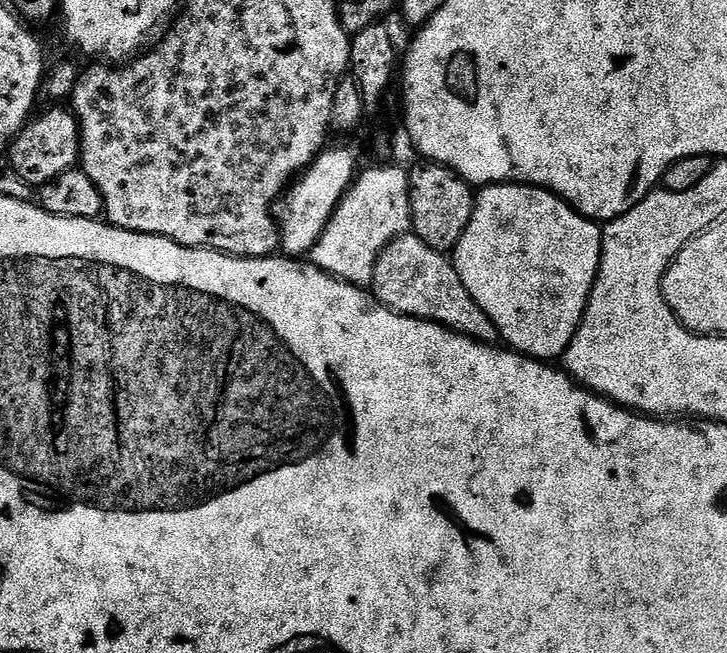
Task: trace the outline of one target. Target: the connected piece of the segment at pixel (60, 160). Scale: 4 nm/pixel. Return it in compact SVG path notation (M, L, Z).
M48 106L43 110L41 116L36 114L29 119L10 145L14 171L32 190L40 189L50 178L58 178L58 174L77 167L80 158L80 128L75 114L64 106Z

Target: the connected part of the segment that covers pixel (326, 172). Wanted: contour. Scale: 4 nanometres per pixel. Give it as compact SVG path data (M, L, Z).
M325 147L310 167L287 189L278 208L280 248L288 258L304 258L311 253L318 238L326 230L340 199L358 175L356 160L348 148Z

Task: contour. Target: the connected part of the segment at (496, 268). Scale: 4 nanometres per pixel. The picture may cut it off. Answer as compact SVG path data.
M490 184L481 187L475 193L475 198L474 210L470 214L470 226L466 226L462 238L456 243L450 256L452 263L456 265L458 270L458 278L462 278L462 286L466 286L466 290L470 290L470 298L474 298L474 302L478 302L478 306L482 306L482 310L486 310L486 318L490 318L490 322L494 322L500 340L511 351L521 352L524 356L532 356L535 360L559 361L570 346L570 342L582 322L592 287L596 281L596 275L600 269L601 225L595 220L589 220L587 216L583 216L575 208L571 208L565 200L560 199L547 188L534 188L530 184Z

